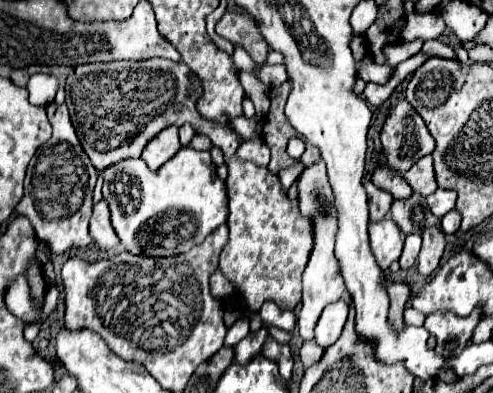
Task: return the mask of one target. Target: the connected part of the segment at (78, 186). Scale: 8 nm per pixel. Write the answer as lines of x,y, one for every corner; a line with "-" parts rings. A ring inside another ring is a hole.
50,103
46,105
46,113
54,133
28,165
24,197
16,205
16,213
28,217
38,241
48,243
52,253
58,255
72,247
94,247
94,239
88,233
88,219
92,215
92,191
98,171
90,165
90,159
76,137
66,104

